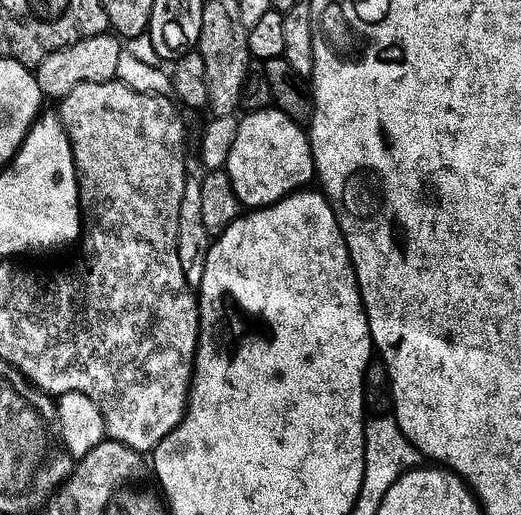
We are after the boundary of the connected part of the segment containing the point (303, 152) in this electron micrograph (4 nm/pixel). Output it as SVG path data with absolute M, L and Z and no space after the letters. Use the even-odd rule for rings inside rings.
M275 107L258 109L240 121L238 139L228 156L226 172L241 206L255 211L276 205L294 193L307 190L318 177L313 142L305 126L291 121Z

